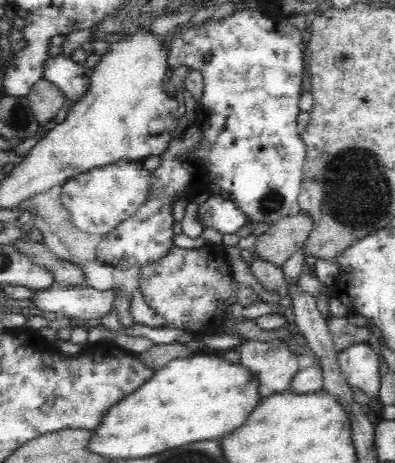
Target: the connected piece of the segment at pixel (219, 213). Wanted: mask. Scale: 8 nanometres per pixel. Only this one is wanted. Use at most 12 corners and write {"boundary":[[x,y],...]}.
{"boundary":[[211,194],[197,206],[203,230],[222,236],[245,224],[231,200]]}

